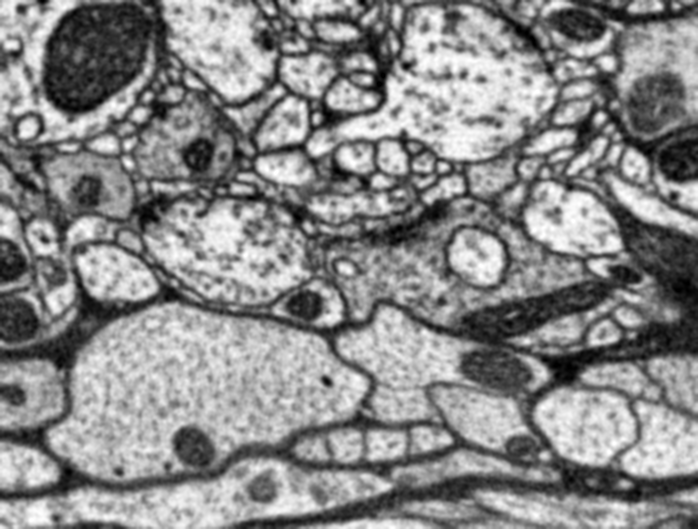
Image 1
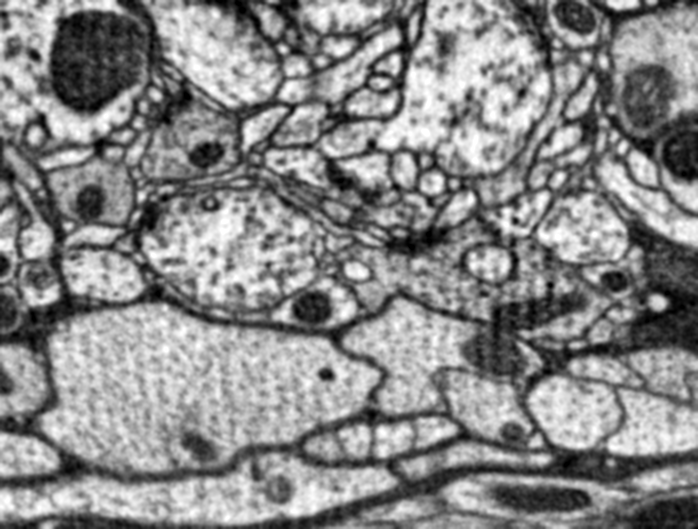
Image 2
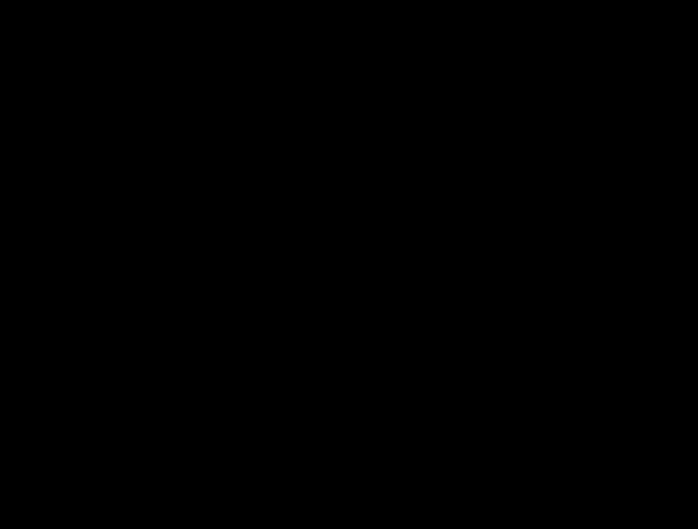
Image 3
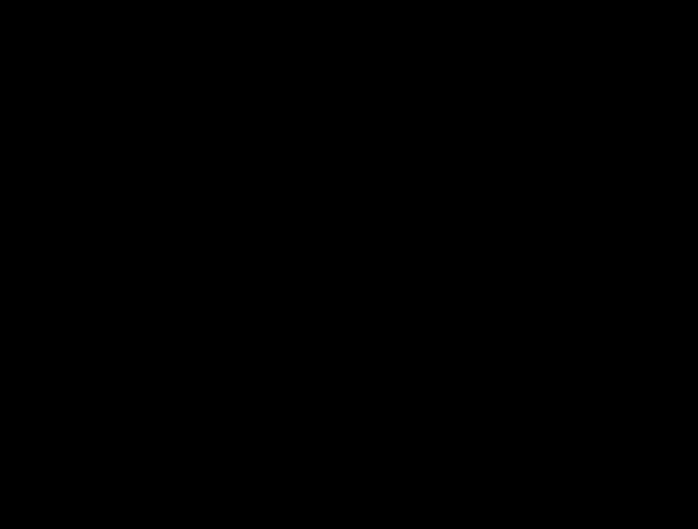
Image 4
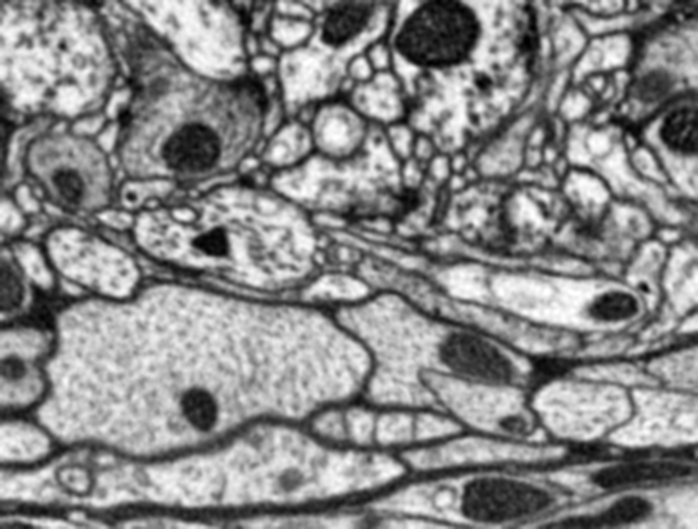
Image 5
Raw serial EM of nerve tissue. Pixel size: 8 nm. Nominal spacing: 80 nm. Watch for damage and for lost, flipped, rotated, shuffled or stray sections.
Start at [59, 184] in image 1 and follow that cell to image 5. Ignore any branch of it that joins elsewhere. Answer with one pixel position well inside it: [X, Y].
[75, 175]

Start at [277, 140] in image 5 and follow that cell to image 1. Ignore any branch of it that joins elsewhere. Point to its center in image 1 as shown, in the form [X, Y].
[289, 167]

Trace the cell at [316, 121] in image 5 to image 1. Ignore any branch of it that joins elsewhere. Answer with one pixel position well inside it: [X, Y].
[467, 88]

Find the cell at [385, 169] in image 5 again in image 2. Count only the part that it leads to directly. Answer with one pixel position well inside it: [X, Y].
[370, 171]

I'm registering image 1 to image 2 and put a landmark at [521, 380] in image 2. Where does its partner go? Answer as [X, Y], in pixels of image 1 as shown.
[524, 389]

